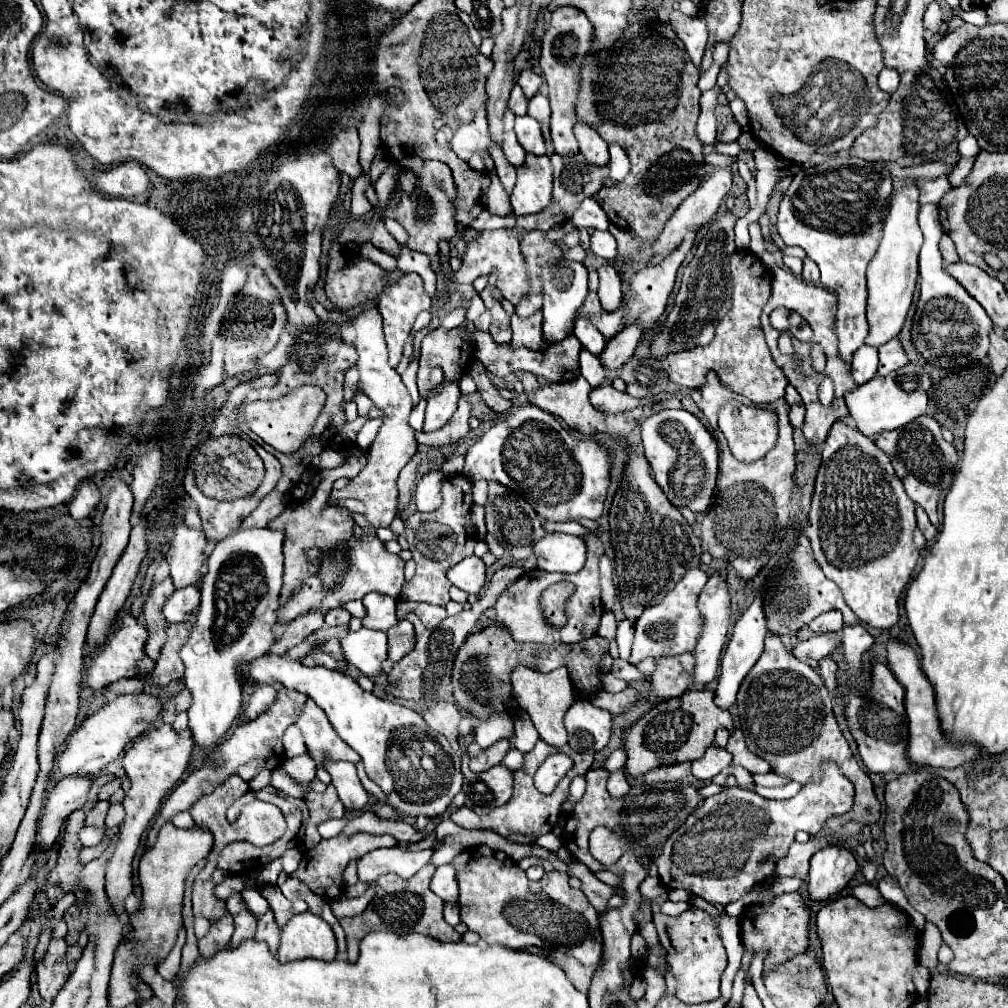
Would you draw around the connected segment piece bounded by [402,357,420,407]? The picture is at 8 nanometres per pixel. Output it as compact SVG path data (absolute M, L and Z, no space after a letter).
M414 357L414 359L410 361L410 365L408 365L408 369L406 369L404 375L402 375L402 381L404 381L404 385L408 387L408 393L410 393L410 397L412 397L414 407L416 407L418 401L420 401L420 393L418 393L418 387L416 387L416 371L418 371L418 359Z

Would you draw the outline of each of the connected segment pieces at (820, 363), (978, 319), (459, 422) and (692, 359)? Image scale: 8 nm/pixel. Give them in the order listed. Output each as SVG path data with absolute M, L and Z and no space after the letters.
M814 345L814 347L812 347L810 359L812 359L812 367L814 367L818 373L822 373L824 367L826 367L826 355L824 355L824 351L822 351L820 345Z
M936 205L920 207L920 229L924 233L924 245L920 251L920 301L916 307L914 323L912 323L912 341L916 349L940 369L952 369L968 359L982 359L988 353L988 331L994 327L986 311L976 303L964 287L948 271L944 271L942 255L938 249L938 241L942 237L942 225L938 219Z
M462 397L460 403L458 403L456 413L452 415L452 419L450 419L442 429L438 429L438 431L434 431L434 433L424 433L424 431L420 431L420 433L416 435L416 437L418 437L418 443L438 447L438 445L450 445L450 443L466 437L468 431L470 431L470 425L468 425L470 409L472 409L470 403Z
M736 251L730 257L730 269L732 269L732 285L734 285L732 309L724 319L720 319L712 343L704 347L684 349L680 353L668 353L658 359L664 363L670 381L682 387L700 389L706 381L706 373L716 371L720 381L728 385L734 393L740 393L758 405L772 403L784 397L784 389L788 385L784 371L772 359L772 353L764 341L764 333L760 327L762 309L770 299L772 275L762 265L762 261L750 251Z

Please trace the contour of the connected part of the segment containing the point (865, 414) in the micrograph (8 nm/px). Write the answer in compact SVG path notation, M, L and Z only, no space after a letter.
M906 365L894 373L888 375L876 375L868 383L860 385L856 391L846 395L846 405L850 409L850 417L854 419L856 427L868 435L880 435L882 431L894 431L904 427L906 423L912 423L920 415L926 413L928 407L928 391L932 387L932 377L922 371L920 365Z

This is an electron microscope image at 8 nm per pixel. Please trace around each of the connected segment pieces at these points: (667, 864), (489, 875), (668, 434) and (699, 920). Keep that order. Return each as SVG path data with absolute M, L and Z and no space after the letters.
M825 761L822 769L824 777L820 783L804 785L796 797L786 801L768 801L756 791L744 791L738 787L726 787L722 793L708 797L704 805L670 835L664 849L656 851L656 865L662 883L666 887L684 887L714 905L738 901L754 885L766 883L776 869L776 861L788 853L798 831L816 835L828 817L852 809L852 783L831 761Z
M484 845L466 849L452 865L458 871L462 921L470 931L476 931L484 943L500 943L510 949L534 945L570 955L588 967L598 967L602 963L604 943L598 925L600 913L580 889L568 885L566 873L548 871L540 881L530 881L512 857Z
M664 409L642 423L642 443L656 483L676 507L704 513L718 475L718 445L706 427L684 409Z
M690 907L678 917L668 917L664 913L654 915L658 937L666 949L666 961L672 975L676 977L676 997L688 1005L714 1001L720 997L720 975L726 969L726 949L716 929L716 921L696 907Z

